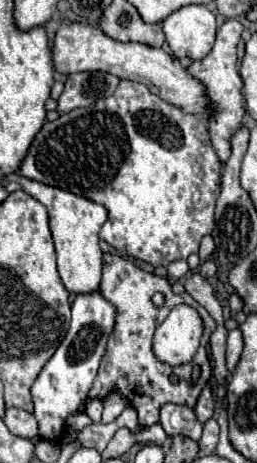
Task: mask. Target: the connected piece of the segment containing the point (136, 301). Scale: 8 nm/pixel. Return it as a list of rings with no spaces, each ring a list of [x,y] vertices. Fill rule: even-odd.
[[[111,253],[103,254],[100,292],[117,309],[117,319],[115,319],[117,323],[109,337],[107,353],[100,363],[93,389],[89,391],[89,399],[95,399],[95,397],[103,399],[111,391],[121,391],[121,395],[125,395],[129,399],[129,403],[137,409],[139,423],[143,427],[149,427],[159,421],[159,407],[165,403],[179,403],[179,405],[195,407],[201,387],[205,387],[205,383],[211,379],[211,367],[209,367],[209,359],[207,359],[207,351],[205,351],[209,337],[215,331],[215,327],[213,327],[215,321],[211,319],[211,315],[189,293],[175,295],[165,277],[147,273],[147,271],[135,267],[131,261]],[[157,291],[161,291],[165,295],[165,303],[161,307],[155,307],[151,301],[153,293],[157,293]],[[179,303],[191,305],[193,309],[199,311],[204,324],[204,332],[193,361],[187,365],[181,365],[181,367],[171,367],[171,365],[157,361],[157,357],[151,351],[151,339],[153,339],[155,327],[159,323],[163,323],[167,319],[169,311]],[[195,367],[199,369],[197,377],[193,377]]]

